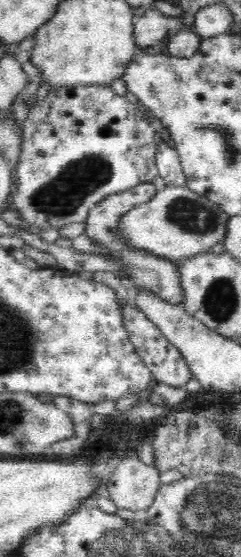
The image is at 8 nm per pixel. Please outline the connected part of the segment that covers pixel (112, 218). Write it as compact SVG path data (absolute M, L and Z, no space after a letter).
M148 182L100 200L88 211L86 236L90 238L91 242L96 242L100 248L110 250L110 256L114 258L112 262L118 262L128 272L128 276L124 276L124 280L130 282L130 288L148 290L149 294L157 295L161 302L182 304L182 302L186 302L186 290L182 285L179 265L176 262L170 262L167 257L156 256L155 253L151 253L146 249L134 248L134 245L130 244L130 241L126 239L126 234L122 232L123 216L136 205L152 200L156 192L156 187L151 182Z

